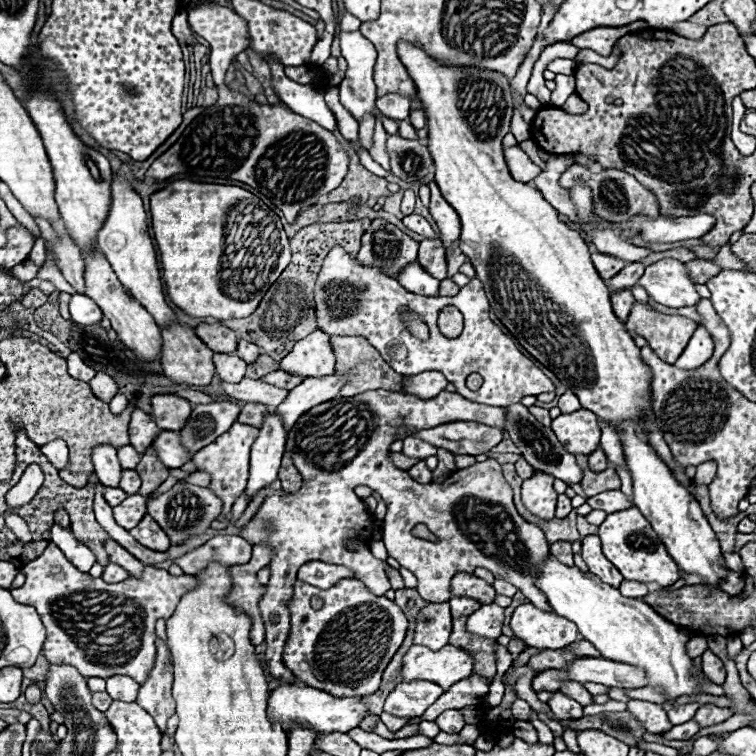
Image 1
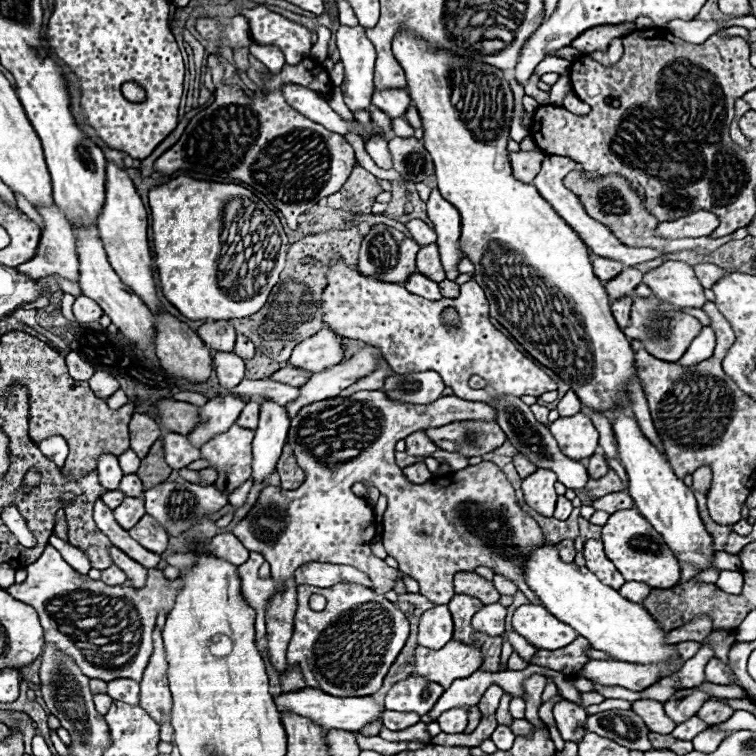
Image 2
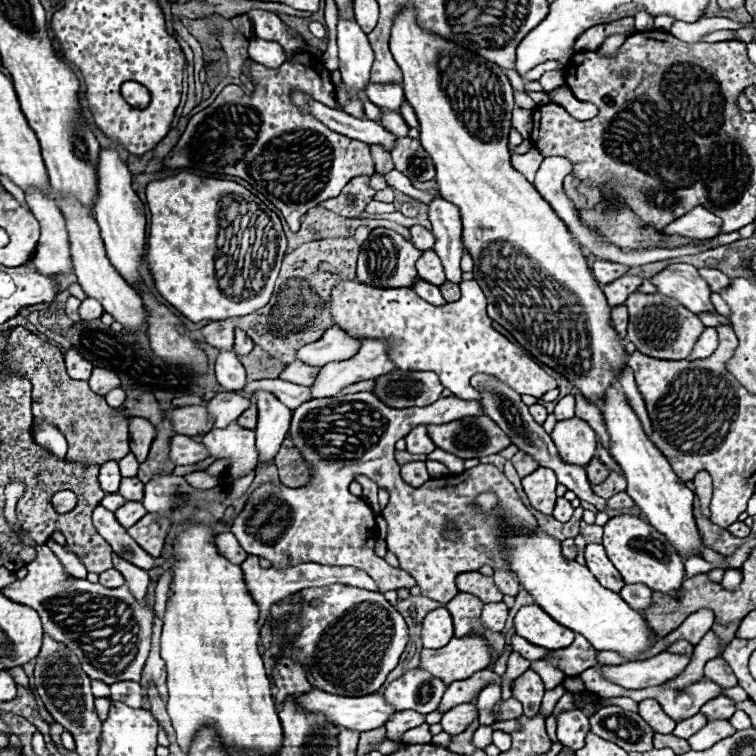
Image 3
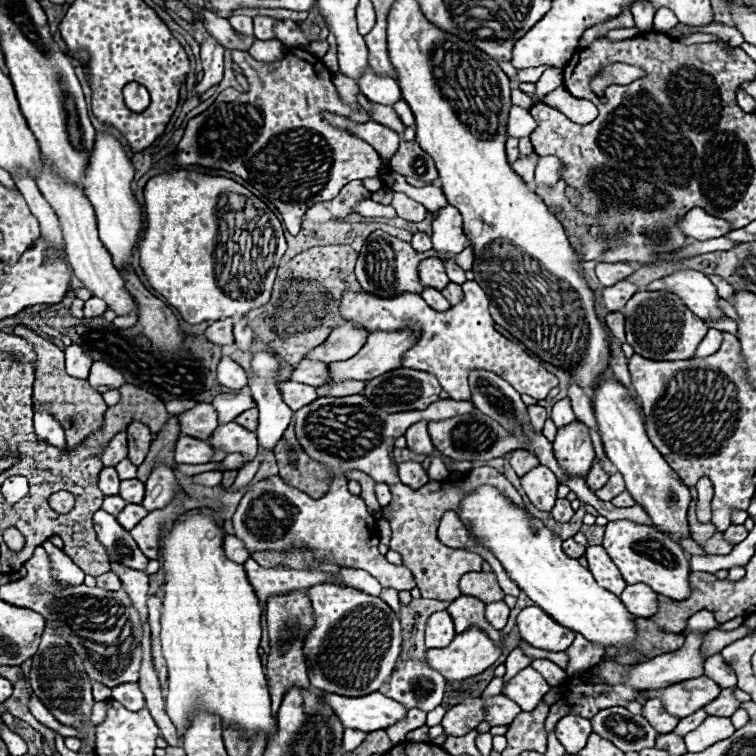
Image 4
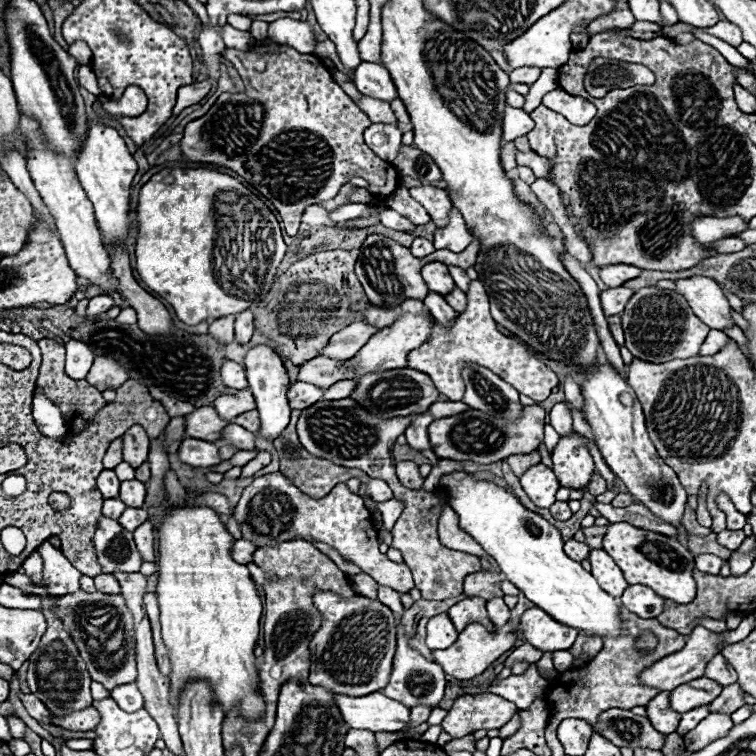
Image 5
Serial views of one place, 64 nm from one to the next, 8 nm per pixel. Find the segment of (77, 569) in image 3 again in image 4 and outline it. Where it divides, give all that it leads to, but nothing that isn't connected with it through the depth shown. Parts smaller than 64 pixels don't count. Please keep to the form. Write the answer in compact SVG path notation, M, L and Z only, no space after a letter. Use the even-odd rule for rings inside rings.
M50 540L44 544L50 560L52 560L52 570L54 570L54 576L56 580L62 584L62 586L76 586L76 584L82 584L84 582L84 572L80 572L80 568L72 562L70 556L66 556L60 548L56 548Z

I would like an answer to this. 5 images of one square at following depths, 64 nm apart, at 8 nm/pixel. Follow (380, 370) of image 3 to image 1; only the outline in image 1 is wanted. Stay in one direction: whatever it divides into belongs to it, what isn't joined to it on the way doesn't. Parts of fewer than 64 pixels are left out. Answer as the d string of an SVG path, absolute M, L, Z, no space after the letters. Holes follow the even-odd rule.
M332 374L324 378L302 380L294 390L290 390L284 402L276 408L276 416L280 416L286 432L292 428L292 424L296 424L296 420L304 412L308 412L308 408L334 400L342 384L344 384L344 378L340 374Z

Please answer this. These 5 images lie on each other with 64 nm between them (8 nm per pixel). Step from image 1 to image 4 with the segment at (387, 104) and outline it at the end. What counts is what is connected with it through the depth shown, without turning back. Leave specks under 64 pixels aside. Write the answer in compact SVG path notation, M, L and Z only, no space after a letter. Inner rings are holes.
M366 68L366 76L360 78L358 86L360 86L362 94L370 102L376 102L376 104L394 106L398 100L402 100L398 82L394 78L380 78L370 68Z

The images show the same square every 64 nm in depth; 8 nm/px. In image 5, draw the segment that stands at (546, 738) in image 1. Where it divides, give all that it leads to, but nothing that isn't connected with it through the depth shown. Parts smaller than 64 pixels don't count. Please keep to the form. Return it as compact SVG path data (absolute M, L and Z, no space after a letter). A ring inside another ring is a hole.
M530 664L530 668L524 674L512 674L494 686L488 686L486 692L498 694L514 702L520 710L528 710L536 698L544 698L546 688L548 680L540 676L534 664Z

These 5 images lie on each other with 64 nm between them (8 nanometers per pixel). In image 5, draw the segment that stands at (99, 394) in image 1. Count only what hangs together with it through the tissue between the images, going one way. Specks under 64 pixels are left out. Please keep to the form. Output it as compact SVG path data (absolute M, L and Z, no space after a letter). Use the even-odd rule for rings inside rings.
M96 356L92 368L90 368L88 376L86 376L86 380L94 388L98 388L100 392L104 392L104 390L116 390L116 388L120 388L128 380L128 374L120 366L120 362L112 360L112 358Z

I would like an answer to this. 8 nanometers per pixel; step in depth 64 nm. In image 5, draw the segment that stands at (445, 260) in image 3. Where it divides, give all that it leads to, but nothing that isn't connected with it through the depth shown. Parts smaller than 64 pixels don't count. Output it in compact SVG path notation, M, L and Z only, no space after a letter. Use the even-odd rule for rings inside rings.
M452 208L448 212L448 224L444 228L436 228L434 232L434 246L446 246L452 252L460 252L460 248L466 248L472 242L472 234L466 228L466 222L462 218L462 214ZM450 266L448 270L450 270L450 276L454 278L454 284L466 292L468 290L468 282L470 282L470 278L466 276L466 272L462 268L456 268L456 266Z

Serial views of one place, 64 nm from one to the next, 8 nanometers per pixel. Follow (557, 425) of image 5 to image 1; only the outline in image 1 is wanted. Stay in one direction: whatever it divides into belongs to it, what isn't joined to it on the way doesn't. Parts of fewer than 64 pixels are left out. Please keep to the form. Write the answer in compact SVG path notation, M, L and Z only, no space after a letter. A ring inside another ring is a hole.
M566 390L566 392L560 396L560 400L558 400L558 408L560 408L562 412L576 412L576 408L580 408L580 402L578 402L578 398L576 398L570 390Z

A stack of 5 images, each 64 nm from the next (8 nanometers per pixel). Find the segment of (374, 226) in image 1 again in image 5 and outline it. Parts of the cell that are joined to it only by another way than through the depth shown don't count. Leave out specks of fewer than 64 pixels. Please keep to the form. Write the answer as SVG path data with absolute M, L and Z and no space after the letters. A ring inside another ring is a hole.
M370 234L362 248L360 248L360 256L356 260L356 276L362 282L366 296L372 304L378 306L396 306L400 304L400 300L408 300L408 298L420 298L424 300L424 296L428 294L428 286L424 284L420 270L424 264L428 262L444 262L446 266L460 266L464 270L472 268L476 262L476 254L478 254L478 240L474 240L464 252L454 254L448 250L436 250L432 252L432 256L424 256L424 258L416 258L412 256L410 248L382 236L382 234Z

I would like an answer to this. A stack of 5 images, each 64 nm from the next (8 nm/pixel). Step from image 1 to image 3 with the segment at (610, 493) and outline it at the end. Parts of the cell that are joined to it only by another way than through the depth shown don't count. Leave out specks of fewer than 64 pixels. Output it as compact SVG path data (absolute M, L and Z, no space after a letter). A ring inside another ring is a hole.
M618 492L618 494L614 494L612 498L606 500L606 508L620 508L620 510L624 510L624 508L632 508L632 506L634 506L634 500L626 492Z

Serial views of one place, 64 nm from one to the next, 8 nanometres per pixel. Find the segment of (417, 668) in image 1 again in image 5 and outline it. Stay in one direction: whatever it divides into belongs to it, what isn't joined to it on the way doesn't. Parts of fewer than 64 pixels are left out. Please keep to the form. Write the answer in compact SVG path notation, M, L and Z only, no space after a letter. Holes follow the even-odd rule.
M468 624L468 628L464 628L460 634L458 634L458 640L446 648L446 650L434 650L432 656L434 656L434 662L442 666L442 670L456 678L456 680L470 680L478 674L482 674L494 660L498 660L506 650L512 648L516 640L516 630L510 628L508 624L502 626L502 628L496 628L494 634L490 634L484 626L480 624Z

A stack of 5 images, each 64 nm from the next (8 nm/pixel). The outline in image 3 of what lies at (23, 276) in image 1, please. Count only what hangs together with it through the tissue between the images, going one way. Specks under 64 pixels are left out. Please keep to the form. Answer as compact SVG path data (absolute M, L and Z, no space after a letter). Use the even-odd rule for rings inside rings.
M32 190L26 194L32 214L42 226L42 236L38 240L38 252L32 258L32 264L44 276L52 274L72 274L74 264L70 256L70 242L66 220L56 206L56 202L44 198L40 192Z

